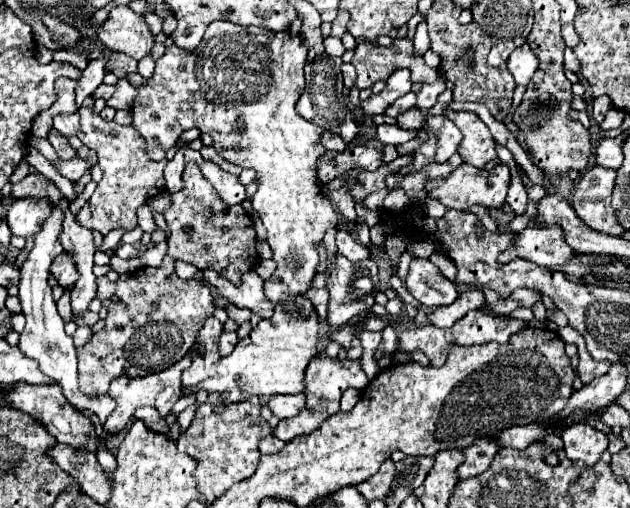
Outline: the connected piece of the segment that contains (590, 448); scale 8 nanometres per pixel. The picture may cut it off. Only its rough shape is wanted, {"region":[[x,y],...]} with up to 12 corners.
{"region":[[588,423],[560,431],[568,459],[596,463],[608,437]]}

